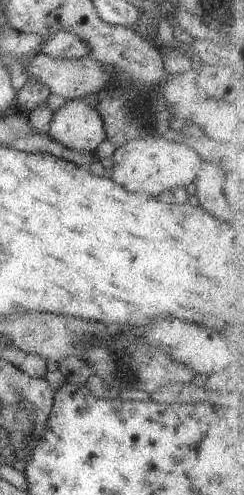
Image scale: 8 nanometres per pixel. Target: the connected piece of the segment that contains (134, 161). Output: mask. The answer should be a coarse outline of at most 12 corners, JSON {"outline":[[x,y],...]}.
{"outline":[[152,136],[115,148],[109,175],[153,197],[195,181],[193,144]]}

